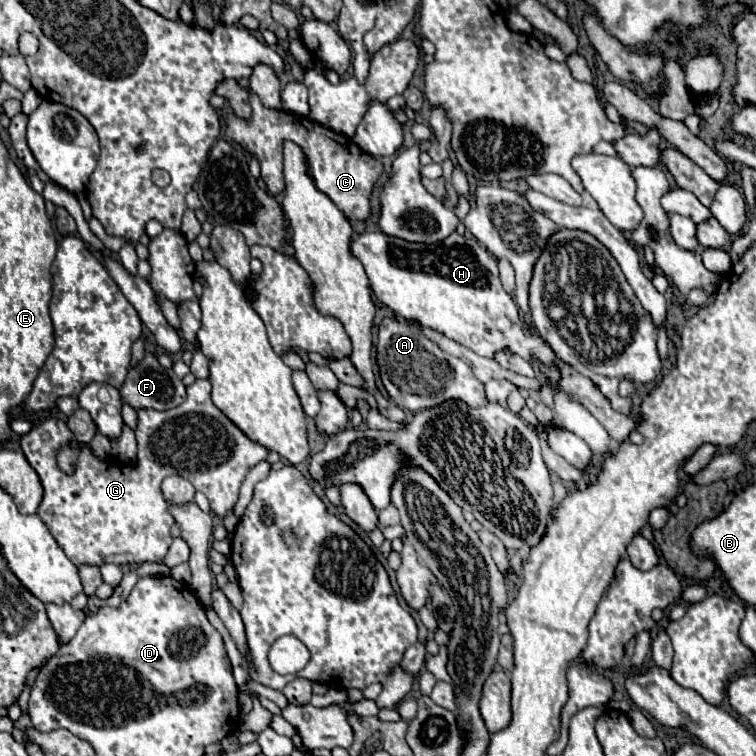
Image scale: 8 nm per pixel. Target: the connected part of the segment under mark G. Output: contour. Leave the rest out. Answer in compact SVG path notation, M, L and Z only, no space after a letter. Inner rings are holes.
M196 380L186 388L186 400L172 408L172 410L152 410L152 408L140 408L138 412L138 426L134 430L136 442L138 442L138 456L132 468L118 468L120 462L114 458L98 458L90 450L90 446L80 444L64 420L60 418L46 418L36 428L32 428L28 434L20 436L20 448L30 462L30 466L40 476L44 498L38 508L38 516L42 522L50 528L54 540L64 550L68 560L72 560L76 566L90 564L90 566L102 566L102 564L118 564L118 566L138 566L144 562L162 562L168 554L168 548L172 544L170 528L174 524L174 516L170 514L168 502L160 490L160 482L170 476L178 474L194 484L194 488L203 492L210 502L210 508L216 516L224 516L232 512L240 484L246 476L246 472L262 462L268 456L268 450L260 444L250 442L210 400L210 382L208 380ZM64 446L80 448L80 456L74 464L74 472L66 474L58 466L58 452Z

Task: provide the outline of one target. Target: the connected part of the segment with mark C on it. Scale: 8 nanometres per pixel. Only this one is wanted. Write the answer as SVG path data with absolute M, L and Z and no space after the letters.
M250 94L250 104L252 104L252 122L244 124L244 120L240 120L238 116L232 116L228 120L226 134L230 140L240 142L260 162L262 180L266 182L270 194L280 194L286 188L282 144L290 140L302 148L308 166L308 176L312 178L314 186L320 192L324 192L344 212L348 220L366 222L372 218L372 204L370 204L372 190L376 180L384 174L384 164L380 160L368 156L352 138L338 134L330 128L324 128L322 124L316 124L306 116L292 114L290 120L288 112L266 108L256 94Z

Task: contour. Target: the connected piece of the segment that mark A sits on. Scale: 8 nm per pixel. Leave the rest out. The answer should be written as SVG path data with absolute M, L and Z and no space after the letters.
M390 316L384 318L378 330L376 360L390 400L404 410L420 412L448 400L462 400L472 408L478 408L486 402L484 384L474 376L472 368L460 358L442 352L442 348L420 330L416 320L398 322Z

